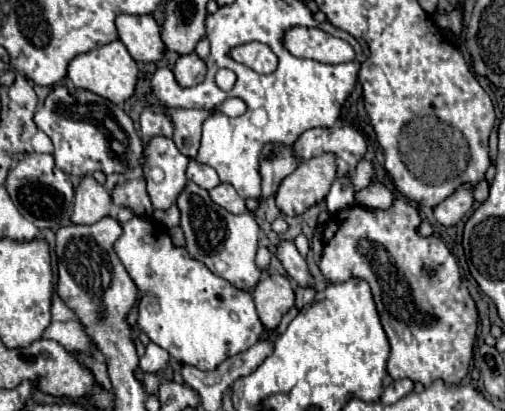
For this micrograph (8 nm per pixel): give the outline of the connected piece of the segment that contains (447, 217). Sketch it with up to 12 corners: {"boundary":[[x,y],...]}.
{"boundary":[[462,185],[434,209],[444,227],[454,227],[472,211],[472,189]]}

